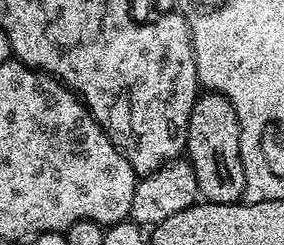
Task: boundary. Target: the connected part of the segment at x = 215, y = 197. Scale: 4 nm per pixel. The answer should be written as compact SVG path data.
M202 91L191 110L185 152L195 170L197 191L208 203L235 204L245 195L245 171L241 157L241 127L235 106L223 94Z

